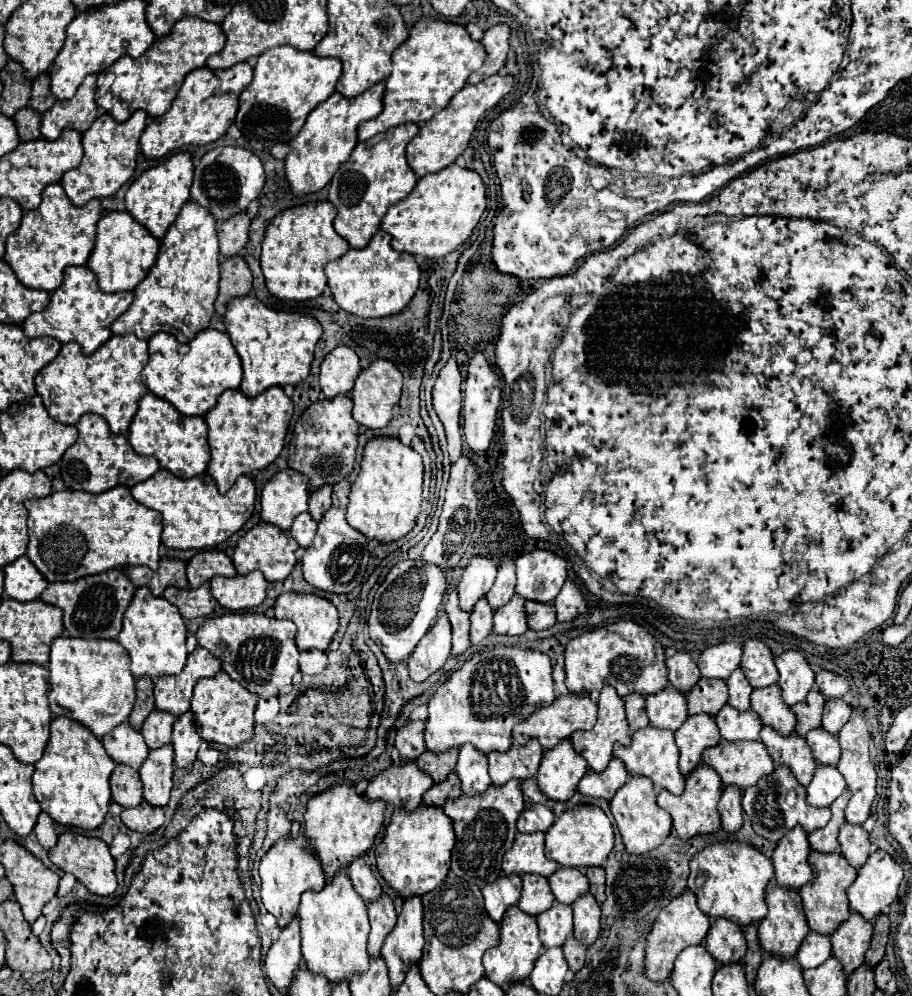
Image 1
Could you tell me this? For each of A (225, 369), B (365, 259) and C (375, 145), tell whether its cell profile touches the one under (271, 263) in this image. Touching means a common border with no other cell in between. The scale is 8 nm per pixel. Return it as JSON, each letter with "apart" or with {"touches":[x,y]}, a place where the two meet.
{"A":"apart","B":{"touches":[332,260]},"C":{"touches":[333,224]}}

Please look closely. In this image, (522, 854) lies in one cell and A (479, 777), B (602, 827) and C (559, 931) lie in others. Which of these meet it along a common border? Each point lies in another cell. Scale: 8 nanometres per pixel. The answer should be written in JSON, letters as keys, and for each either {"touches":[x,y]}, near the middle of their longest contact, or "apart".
{"A":"apart","B":{"touches":[546,852]},"C":"apart"}

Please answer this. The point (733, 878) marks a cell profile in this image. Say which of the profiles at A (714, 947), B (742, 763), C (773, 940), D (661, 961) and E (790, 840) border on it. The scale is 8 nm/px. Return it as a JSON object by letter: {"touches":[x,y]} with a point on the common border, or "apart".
{"A":{"touches":[729,920]},"B":"apart","C":{"touches":[765,901]},"D":{"touches":[698,905]},"E":{"touches":[773,868]}}

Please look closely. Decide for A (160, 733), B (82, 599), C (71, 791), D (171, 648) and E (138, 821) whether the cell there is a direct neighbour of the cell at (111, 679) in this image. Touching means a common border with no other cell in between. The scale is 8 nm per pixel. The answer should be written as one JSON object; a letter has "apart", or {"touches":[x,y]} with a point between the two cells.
{"A":"apart","B":{"touches":[92,638]},"C":{"touches":[81,724]},"D":{"touches":[128,657]},"E":"apart"}

